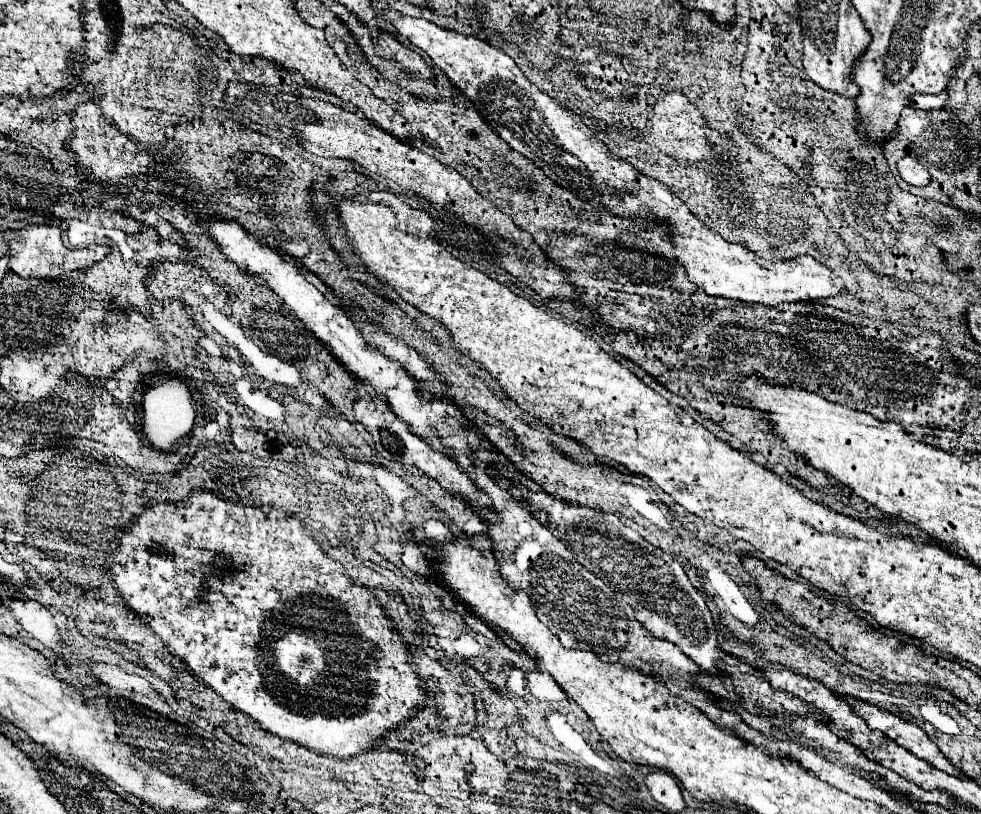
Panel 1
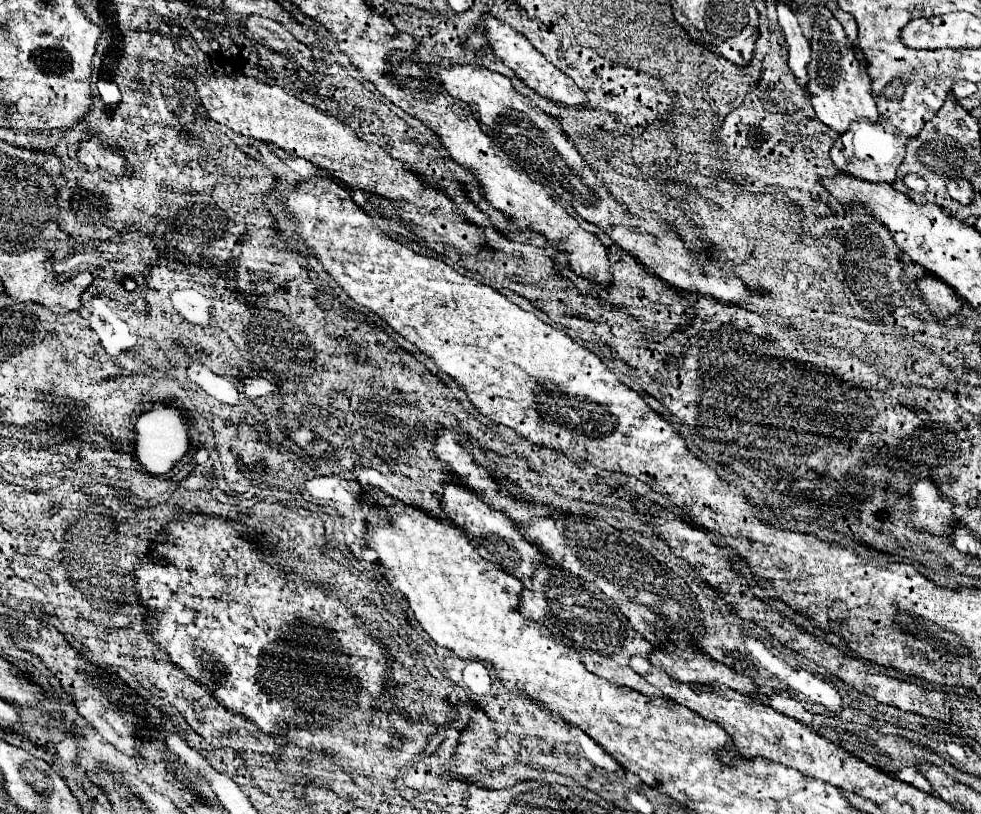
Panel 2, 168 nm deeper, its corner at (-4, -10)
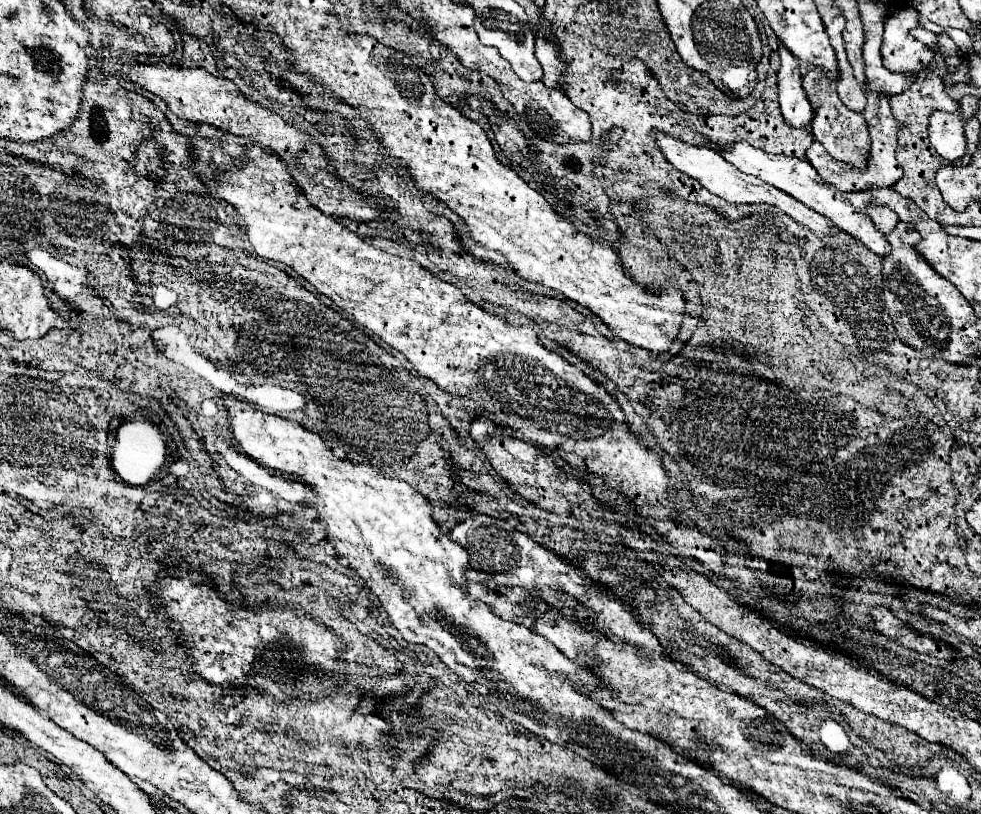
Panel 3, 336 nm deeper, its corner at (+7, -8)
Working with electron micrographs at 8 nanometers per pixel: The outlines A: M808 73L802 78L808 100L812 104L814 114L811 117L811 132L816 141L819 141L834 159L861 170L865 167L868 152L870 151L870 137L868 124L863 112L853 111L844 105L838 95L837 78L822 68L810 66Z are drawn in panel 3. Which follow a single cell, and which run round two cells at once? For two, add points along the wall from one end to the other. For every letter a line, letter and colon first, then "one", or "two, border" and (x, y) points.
A: one

